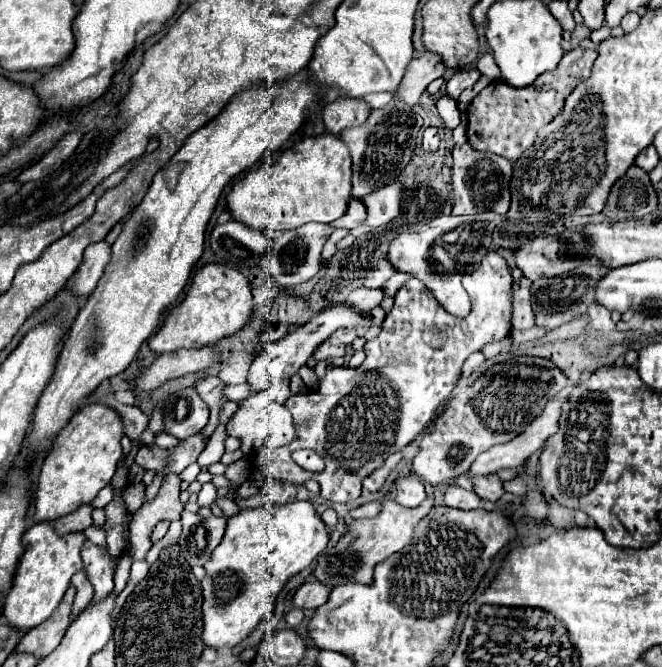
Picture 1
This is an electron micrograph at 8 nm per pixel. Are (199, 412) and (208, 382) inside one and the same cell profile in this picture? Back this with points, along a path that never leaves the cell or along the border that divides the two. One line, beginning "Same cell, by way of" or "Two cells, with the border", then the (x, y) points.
Two cells, with the border (195, 386), (197, 393), (205, 400), (210, 409), (210, 419), (199, 435)

